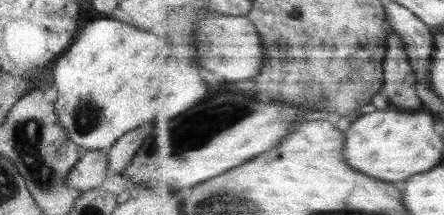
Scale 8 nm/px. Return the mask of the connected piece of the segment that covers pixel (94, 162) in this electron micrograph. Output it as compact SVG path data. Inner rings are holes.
M88 150L72 166L65 185L86 192L98 188L104 182L108 168L108 150Z

